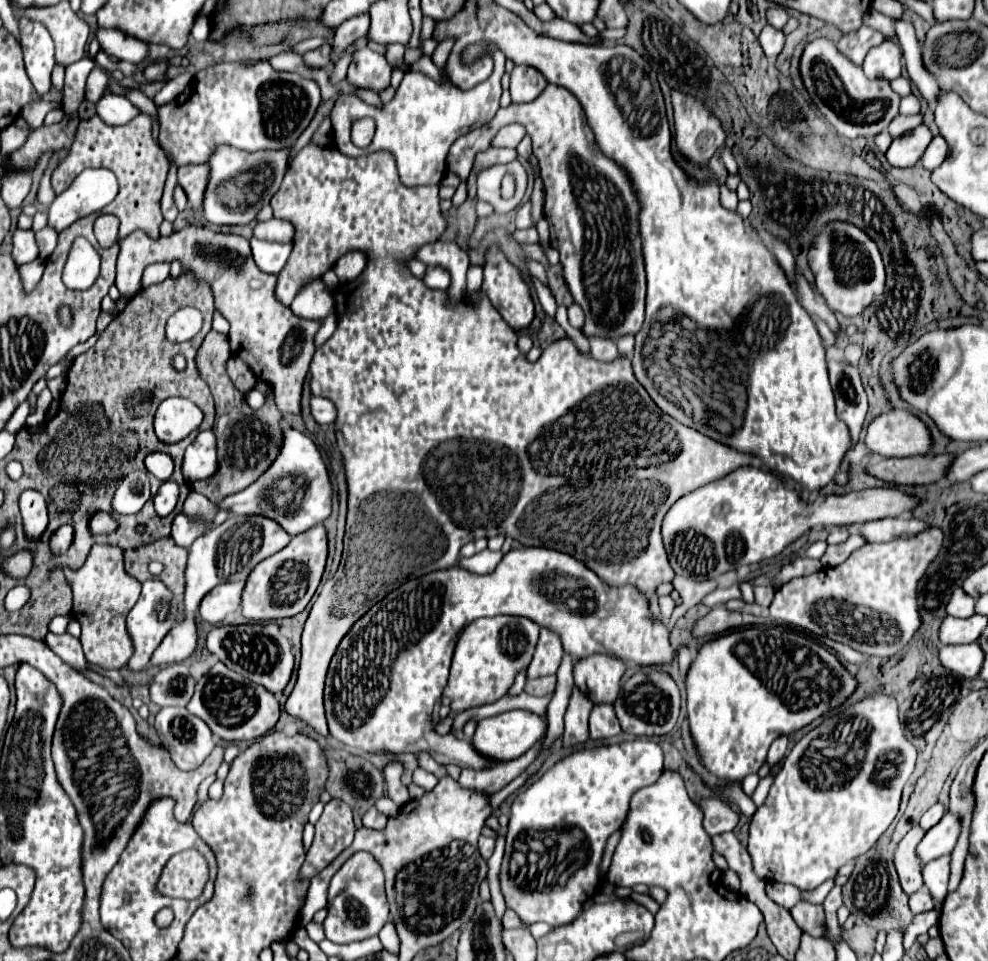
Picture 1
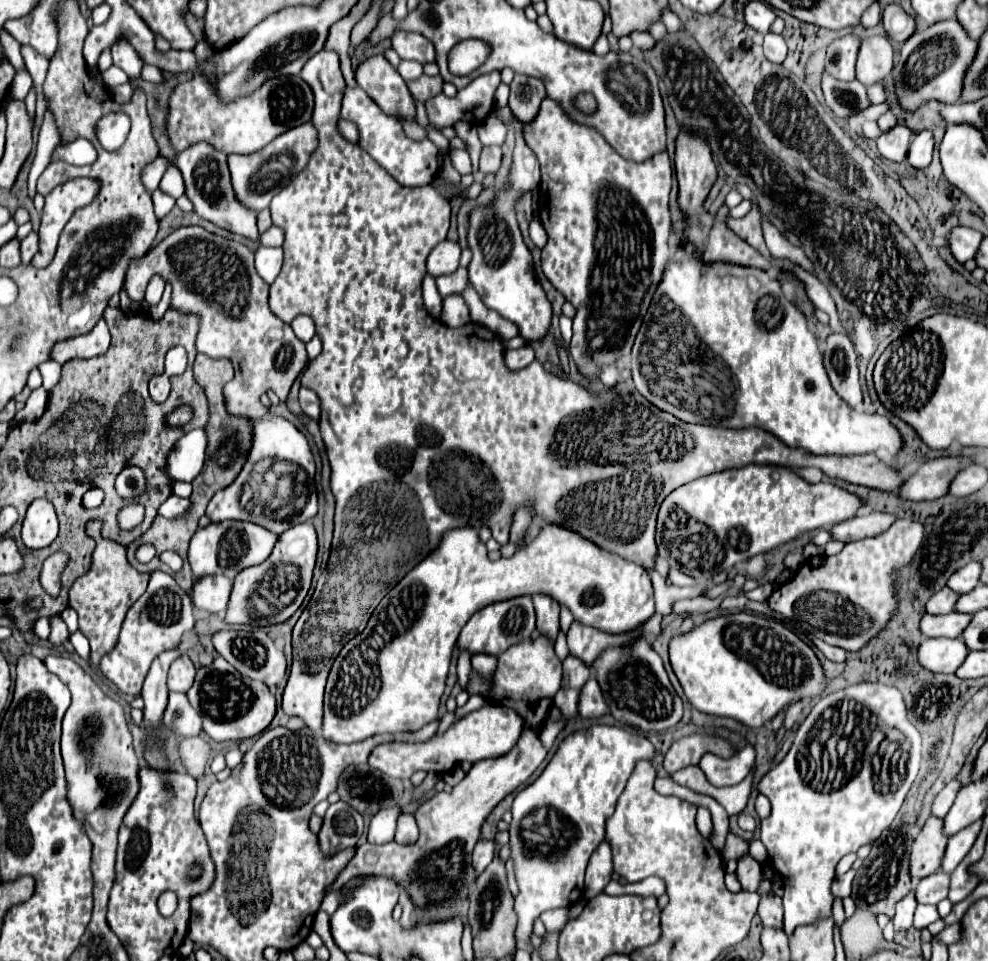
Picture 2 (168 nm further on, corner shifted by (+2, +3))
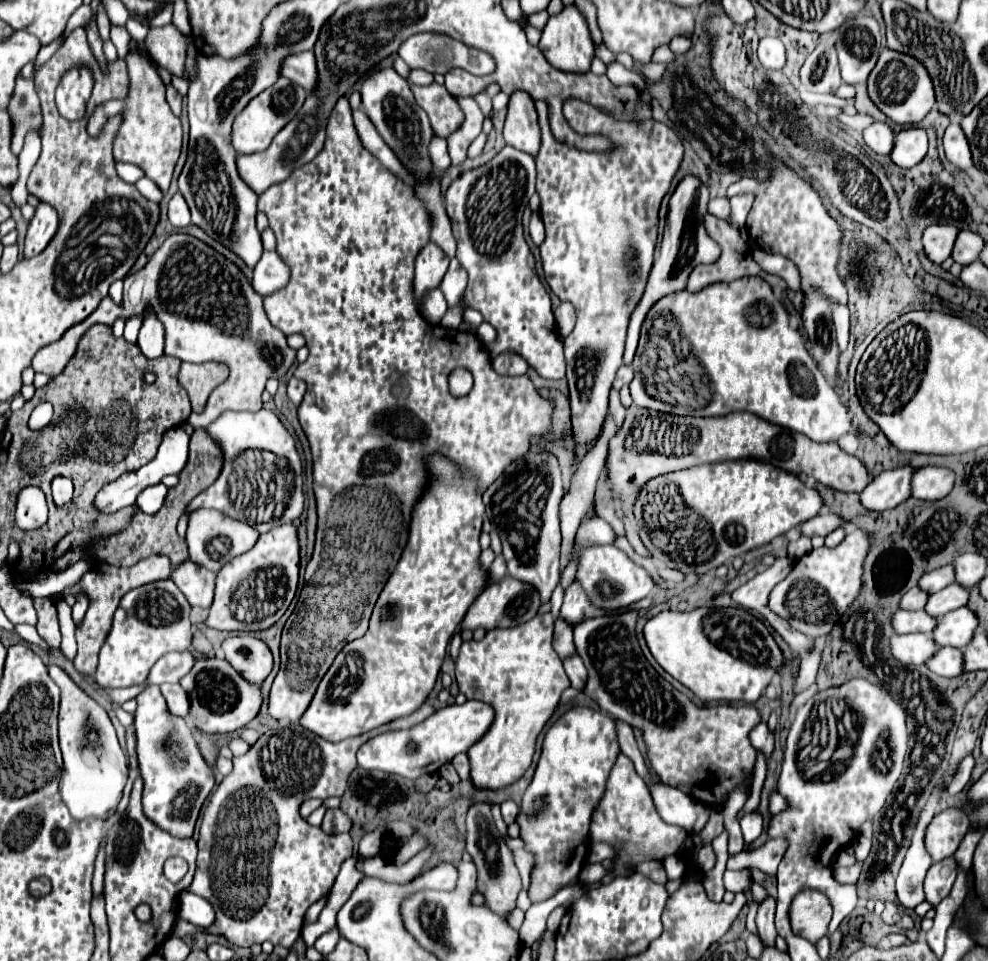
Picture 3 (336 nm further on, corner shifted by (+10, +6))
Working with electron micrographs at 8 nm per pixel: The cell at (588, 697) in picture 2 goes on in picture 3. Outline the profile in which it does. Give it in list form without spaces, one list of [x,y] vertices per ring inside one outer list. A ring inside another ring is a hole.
[[[573,655],[567,661],[563,661],[563,665],[565,665],[565,673],[567,673],[569,681],[571,681],[571,687],[575,687],[577,691],[583,691],[585,681],[587,681],[587,669],[583,667],[581,657]]]

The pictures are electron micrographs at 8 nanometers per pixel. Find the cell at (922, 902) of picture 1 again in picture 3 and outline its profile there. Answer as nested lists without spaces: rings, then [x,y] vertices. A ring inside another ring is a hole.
[[[953,857],[933,863],[925,877],[925,899],[931,905],[939,905],[939,901],[949,895],[955,875],[957,875],[957,863]]]

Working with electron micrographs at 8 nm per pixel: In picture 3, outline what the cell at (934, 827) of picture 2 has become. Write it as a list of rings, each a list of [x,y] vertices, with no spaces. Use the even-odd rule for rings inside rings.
[[[951,807],[937,813],[925,831],[925,849],[933,857],[933,863],[951,857],[967,831],[969,819],[965,811]]]

